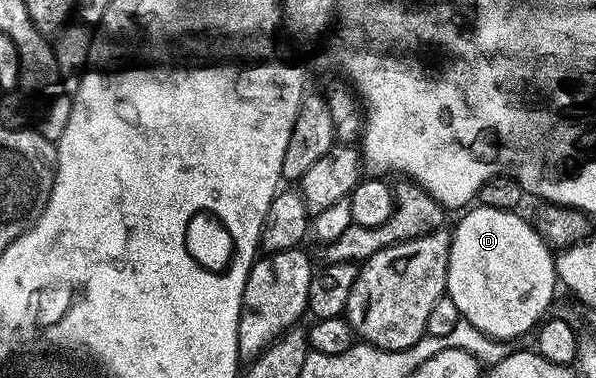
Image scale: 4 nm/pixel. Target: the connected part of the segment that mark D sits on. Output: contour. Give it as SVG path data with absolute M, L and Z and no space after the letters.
M480 205L474 206L472 209L466 210L465 215L461 219L461 224L457 228L452 228L451 234L453 244L451 245L451 265L447 273L447 299L453 302L455 310L461 314L460 318L471 324L477 331L482 331L489 339L494 341L506 341L505 339L521 339L524 335L532 336L537 328L541 326L543 320L550 314L549 306L553 303L553 298L557 295L557 287L559 288L559 280L557 278L557 260L555 258L554 248L546 243L532 222L529 223L517 211L500 211L499 209L491 209Z

